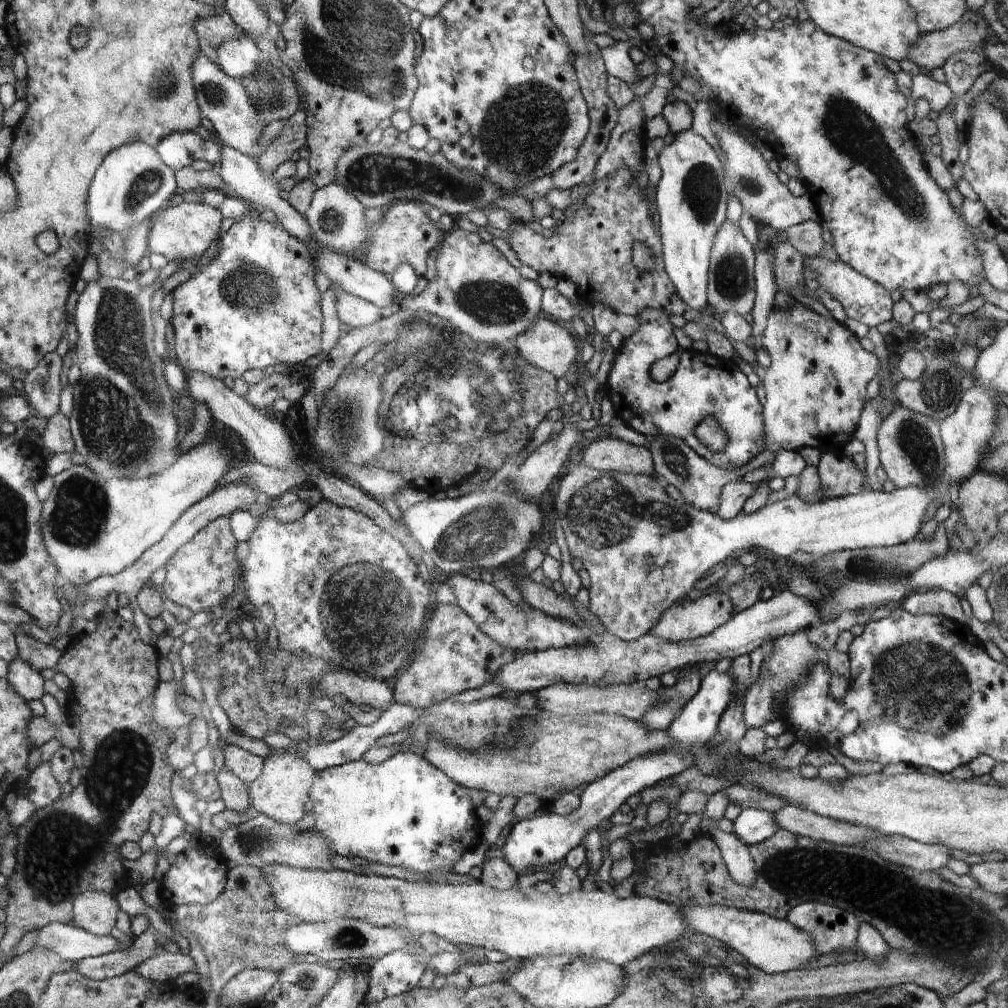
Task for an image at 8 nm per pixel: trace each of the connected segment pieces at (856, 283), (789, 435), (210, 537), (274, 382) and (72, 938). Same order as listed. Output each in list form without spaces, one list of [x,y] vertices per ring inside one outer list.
[[[826,256],[804,258],[804,265],[815,272],[815,279],[821,284],[821,291],[830,292],[839,300],[846,310],[848,317],[866,324],[869,328],[888,322],[893,318],[893,302],[890,293],[878,282],[855,271],[842,261],[832,262]]]
[[[799,302],[790,308],[773,307],[763,330],[762,342],[762,347],[771,356],[771,364],[763,380],[766,392],[763,405],[764,450],[784,448],[798,451],[802,447],[810,447],[822,453],[842,453],[844,446],[855,437],[859,416],[868,400],[868,382],[880,370],[876,355],[866,351],[846,325],[833,317],[825,318]]]
[[[218,517],[208,527],[198,531],[169,560],[161,590],[172,602],[187,606],[196,615],[200,610],[217,607],[236,590],[236,582],[240,580],[240,562],[236,560],[234,550],[236,540],[230,530],[230,518]]]
[[[280,373],[265,374],[262,380],[251,385],[246,393],[247,401],[258,410],[272,406],[278,398],[286,398],[295,406],[304,396],[306,385],[298,377],[283,376]]]
[[[53,922],[38,930],[38,942],[35,947],[49,948],[66,960],[77,963],[88,956],[100,956],[115,950],[126,948],[130,943],[140,940],[134,933],[125,936],[125,943],[114,939],[112,935],[98,936],[73,923]]]

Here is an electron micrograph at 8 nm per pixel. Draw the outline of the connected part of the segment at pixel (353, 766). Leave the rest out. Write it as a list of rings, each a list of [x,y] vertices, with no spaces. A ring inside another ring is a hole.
[[[406,750],[377,765],[360,759],[324,770],[310,790],[309,808],[317,818],[314,831],[322,831],[337,854],[349,859],[358,856],[368,863],[408,868],[420,874],[446,872],[454,860],[474,848],[480,840],[480,822],[468,790],[425,757]]]

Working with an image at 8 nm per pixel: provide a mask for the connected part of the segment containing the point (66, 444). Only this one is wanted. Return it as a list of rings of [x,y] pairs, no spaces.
[[[59,410],[47,420],[40,438],[43,440],[42,447],[46,448],[50,454],[76,451],[69,418],[65,417]]]

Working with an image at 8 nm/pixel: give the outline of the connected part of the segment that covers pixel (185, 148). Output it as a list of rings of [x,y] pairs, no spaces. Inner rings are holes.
[[[172,131],[155,148],[162,160],[175,171],[190,167],[194,160],[206,160],[210,164],[221,162],[221,146],[213,140],[205,140],[195,131]]]

